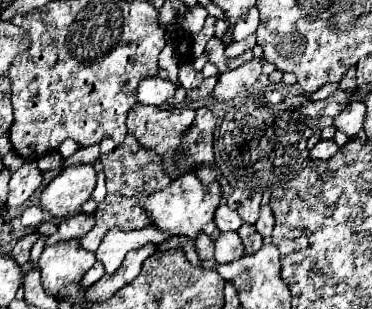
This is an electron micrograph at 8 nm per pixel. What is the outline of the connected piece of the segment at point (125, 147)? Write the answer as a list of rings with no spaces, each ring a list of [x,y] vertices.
[[[132,134],[126,136],[125,140],[116,145],[110,137],[104,137],[100,143],[100,157],[103,164],[103,172],[107,176],[107,196],[103,202],[99,202],[99,208],[95,212],[97,224],[91,232],[87,232],[79,242],[83,248],[95,252],[97,246],[101,244],[103,236],[117,226],[119,230],[137,230],[147,224],[147,214],[143,212],[145,200],[157,192],[163,190],[171,182],[171,178],[163,172],[159,156],[155,152],[147,152]]]

